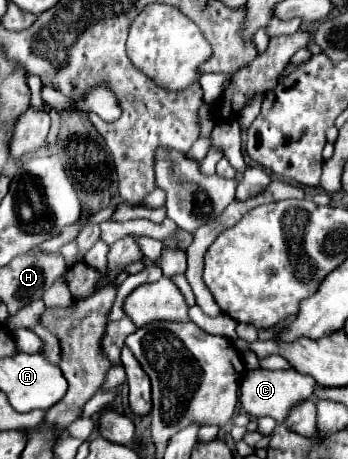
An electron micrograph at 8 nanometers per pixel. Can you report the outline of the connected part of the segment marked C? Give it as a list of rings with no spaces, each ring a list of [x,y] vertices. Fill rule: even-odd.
[[[256,368],[256,370],[248,370],[246,378],[242,380],[242,386],[240,386],[240,404],[254,418],[272,416],[276,422],[284,422],[286,416],[288,416],[288,410],[296,402],[312,398],[314,386],[316,386],[314,378],[310,378],[308,374],[298,372],[296,368],[286,368],[286,370]]]

